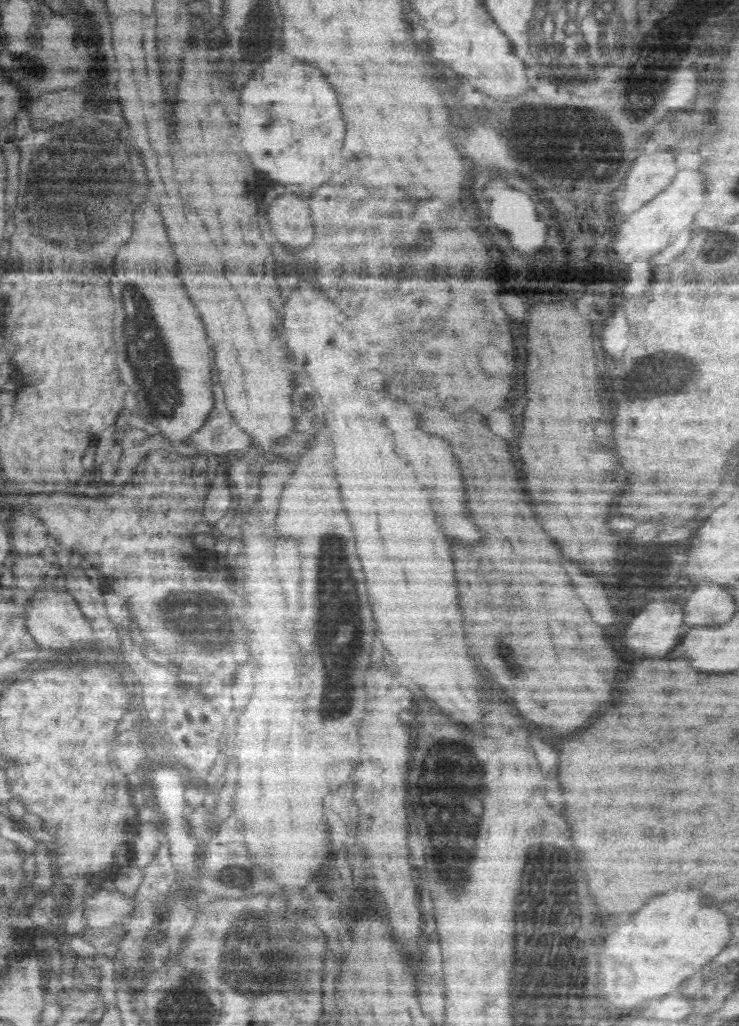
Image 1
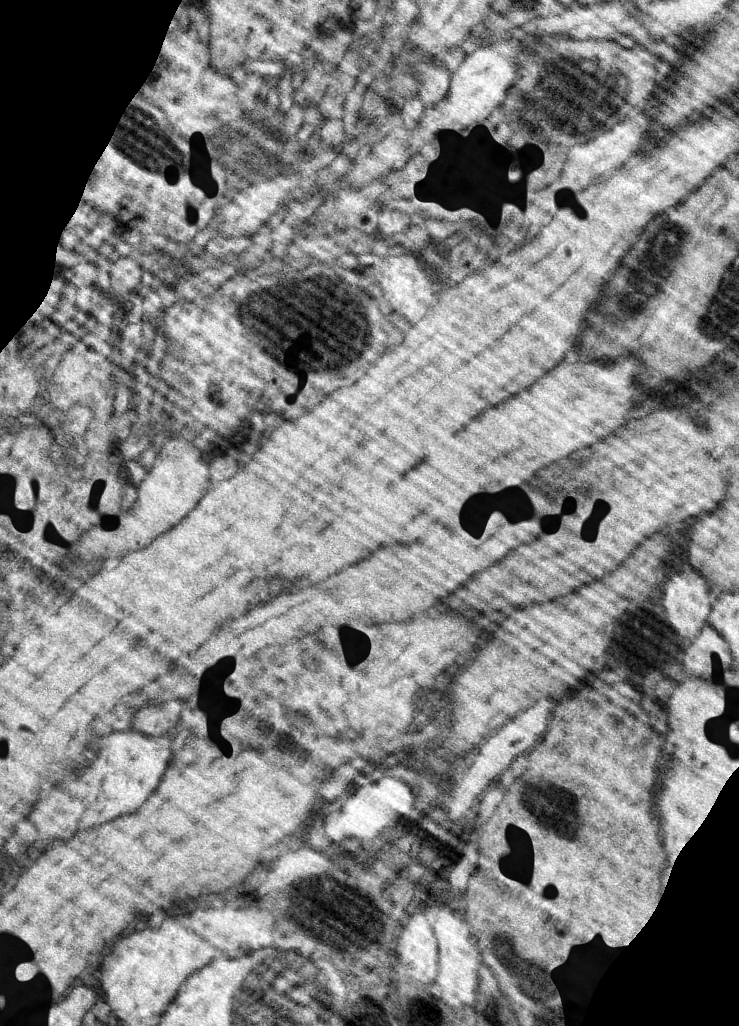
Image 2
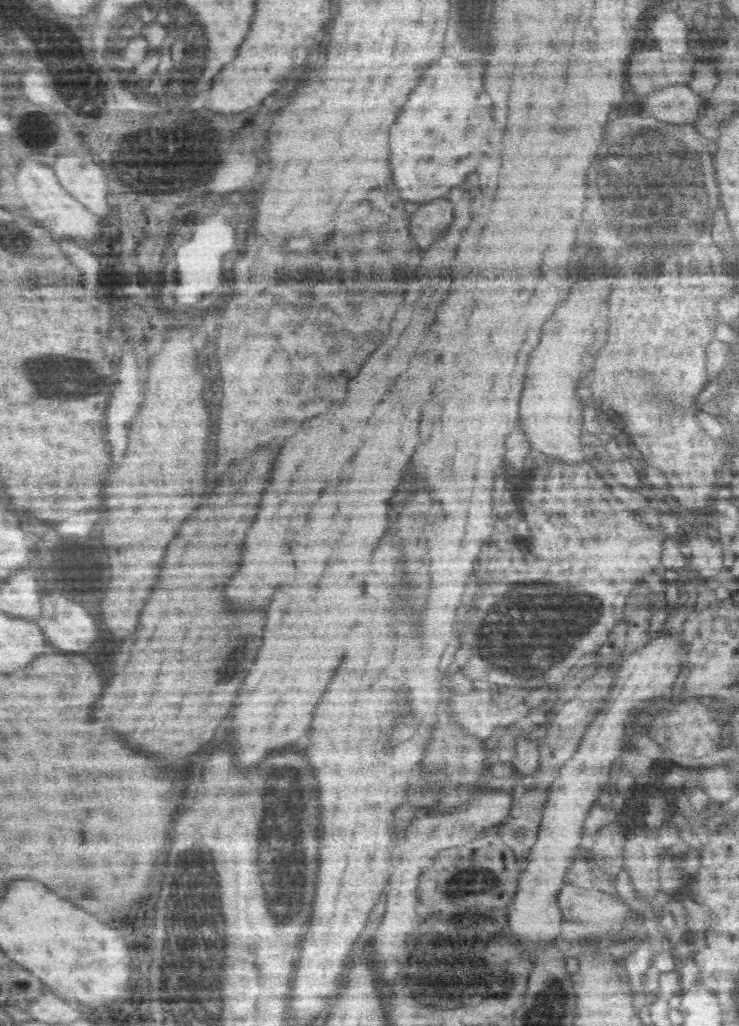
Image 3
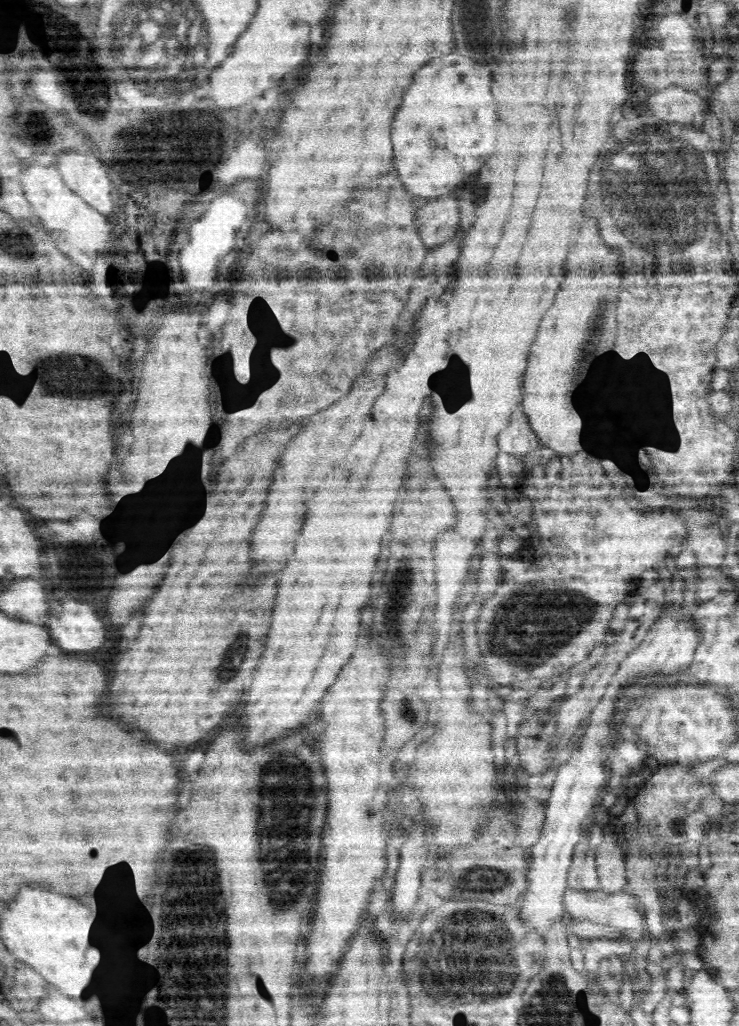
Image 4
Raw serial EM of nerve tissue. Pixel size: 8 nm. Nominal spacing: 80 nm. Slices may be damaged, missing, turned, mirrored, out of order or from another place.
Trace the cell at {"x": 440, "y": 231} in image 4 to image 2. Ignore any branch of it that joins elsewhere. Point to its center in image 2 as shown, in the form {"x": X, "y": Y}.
{"x": 157, "y": 719}

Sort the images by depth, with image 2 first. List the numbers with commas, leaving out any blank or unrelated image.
2, 3, 4, 1

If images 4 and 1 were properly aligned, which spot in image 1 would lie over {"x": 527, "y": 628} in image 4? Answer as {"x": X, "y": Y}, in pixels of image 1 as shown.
{"x": 211, "y": 628}

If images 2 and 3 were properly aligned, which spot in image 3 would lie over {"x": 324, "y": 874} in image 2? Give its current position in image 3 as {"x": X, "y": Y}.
{"x": 199, "y": 192}

